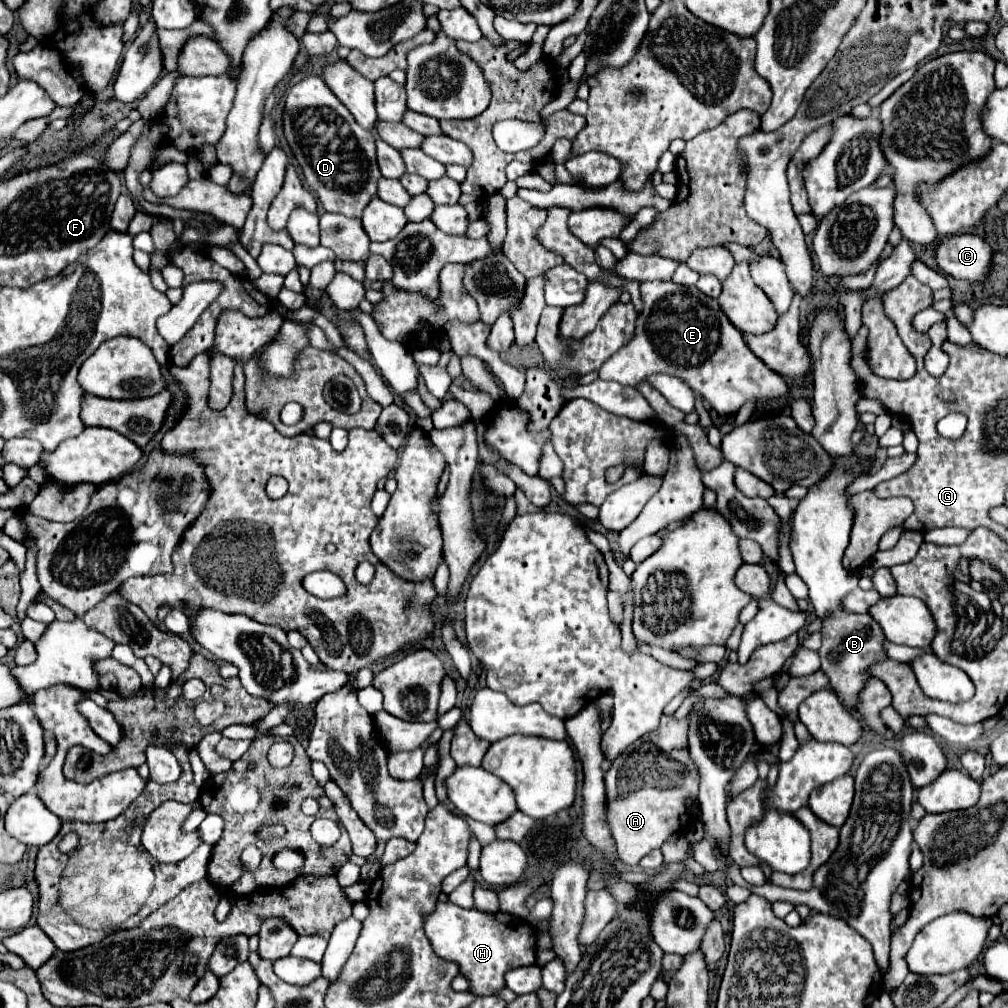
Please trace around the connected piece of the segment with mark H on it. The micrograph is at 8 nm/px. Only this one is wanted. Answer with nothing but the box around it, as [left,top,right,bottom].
[424,900,536,996]

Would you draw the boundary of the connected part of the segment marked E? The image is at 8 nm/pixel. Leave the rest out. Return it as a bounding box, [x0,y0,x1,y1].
[602,280,788,416]

